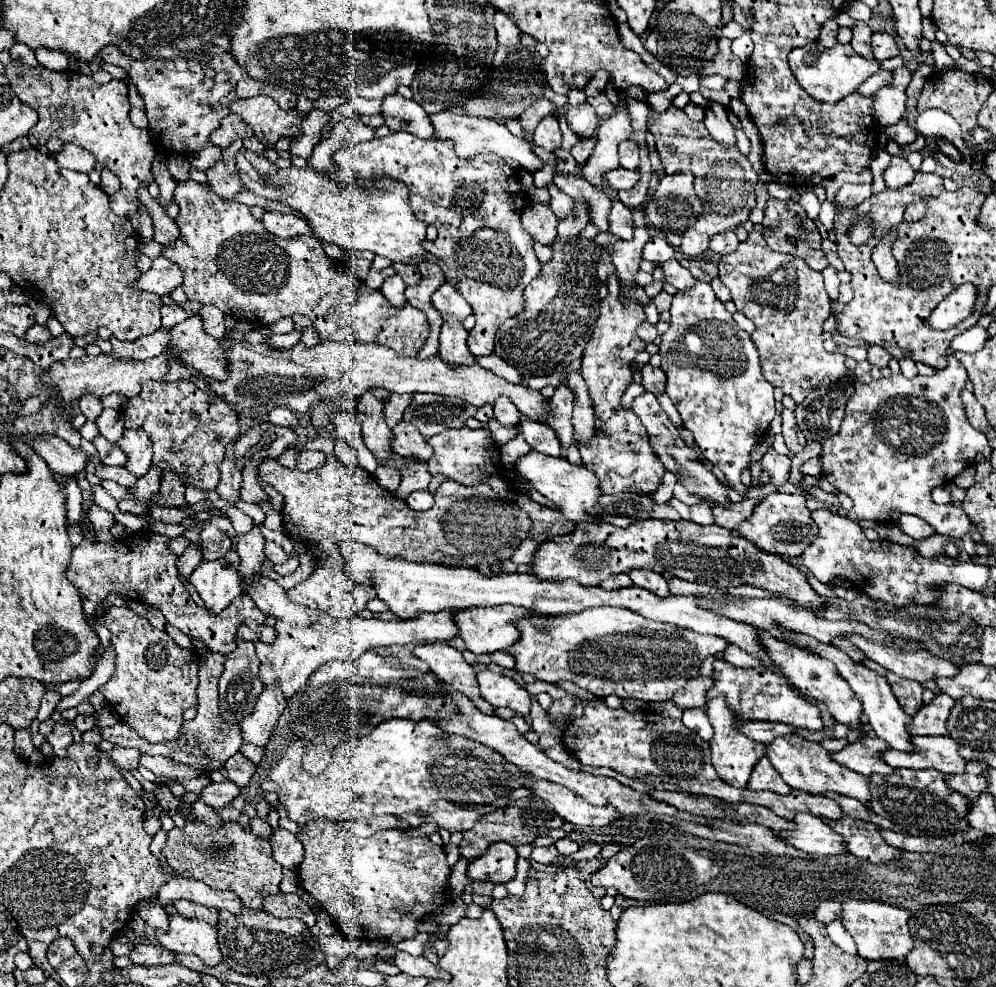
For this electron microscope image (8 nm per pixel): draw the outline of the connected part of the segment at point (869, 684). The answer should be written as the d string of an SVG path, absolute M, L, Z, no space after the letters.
M785 632L785 634L787 634L789 638L793 638L795 642L799 642L801 646L805 646L809 652L813 652L813 654L817 654L817 656L821 656L821 658L827 658L827 660L831 660L831 662L837 666L839 674L849 682L851 690L855 692L855 696L857 696L859 702L863 704L863 714L867 714L869 724L871 724L871 728L875 730L877 738L883 738L883 740L885 740L891 748L895 748L895 750L901 750L901 752L915 752L915 746L911 744L911 734L907 732L907 724L911 722L911 718L909 718L909 716L905 714L905 710L897 704L897 698L893 696L891 686L889 686L889 682L887 682L885 678L881 678L879 674L875 674L875 672L869 670L867 666L853 662L851 658L847 658L847 656L845 656L839 648L835 648L835 646L819 644L819 642L807 640L807 636L795 636L793 632Z

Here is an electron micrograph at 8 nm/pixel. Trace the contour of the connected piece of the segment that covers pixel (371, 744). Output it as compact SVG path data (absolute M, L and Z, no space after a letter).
M387 720L379 724L379 728L373 728L369 736L335 748L331 764L317 776L309 776L301 770L303 746L305 744L299 744L299 748L287 748L287 754L271 772L271 780L279 784L279 802L287 808L287 818L299 824L305 824L313 818L351 820L357 816L393 814L405 820L409 826L431 822L449 830L451 834L463 832L471 828L479 816L493 812L495 808L509 806L509 792L521 788L527 778L527 772L509 764L503 756L499 756L499 752L463 736L447 734L435 720Z

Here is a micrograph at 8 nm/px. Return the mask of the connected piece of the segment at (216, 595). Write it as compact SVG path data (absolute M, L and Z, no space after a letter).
M229 550L219 560L201 562L193 570L189 580L197 588L209 614L217 616L223 608L231 604L233 598L243 594L237 566L239 566L239 554L235 550Z

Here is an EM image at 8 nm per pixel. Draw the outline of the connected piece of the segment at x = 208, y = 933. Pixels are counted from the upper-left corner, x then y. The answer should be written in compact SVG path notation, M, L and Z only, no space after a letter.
M171 914L171 926L167 932L157 930L157 942L173 952L195 954L207 966L221 962L221 950L217 944L217 928L205 924L205 920L187 920L179 914Z

